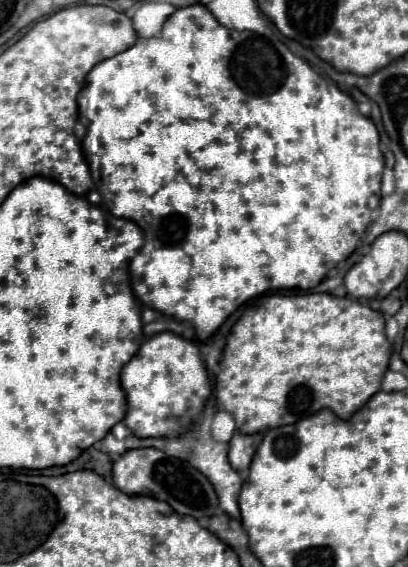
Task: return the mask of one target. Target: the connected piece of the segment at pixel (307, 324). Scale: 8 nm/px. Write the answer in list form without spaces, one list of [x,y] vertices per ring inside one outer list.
[[[329,294],[265,296],[257,308],[243,312],[231,332],[219,362],[221,370],[215,378],[215,398],[217,408],[233,414],[237,430],[247,434],[295,424],[323,408],[349,420],[355,410],[381,390],[381,380],[391,356],[383,314],[357,300]]]

